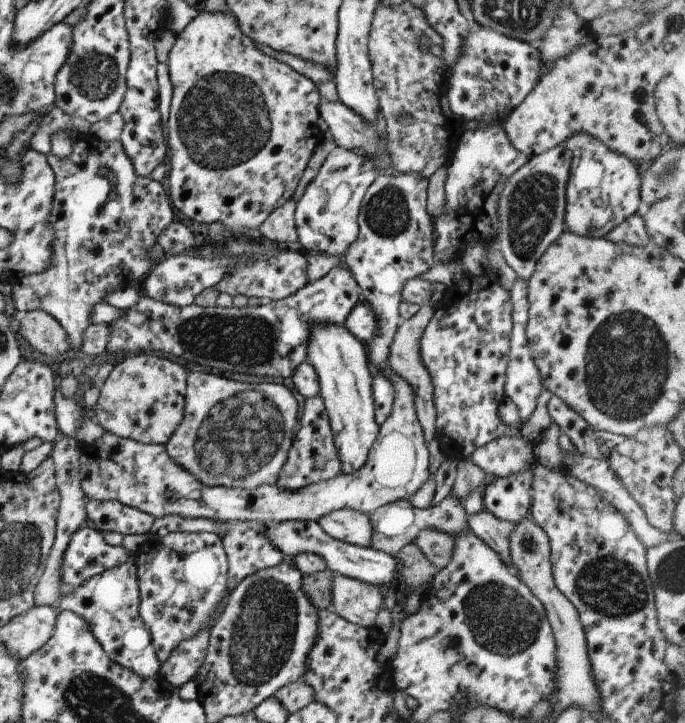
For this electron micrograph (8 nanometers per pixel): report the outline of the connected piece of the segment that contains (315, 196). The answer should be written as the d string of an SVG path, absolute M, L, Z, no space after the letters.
M337 146L322 163L318 176L308 184L302 198L296 201L296 232L303 250L329 254L343 259L346 250L358 240L358 215L362 199L378 174L371 159L354 150Z

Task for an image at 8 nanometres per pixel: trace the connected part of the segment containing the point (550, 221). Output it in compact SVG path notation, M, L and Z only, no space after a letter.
M558 145L542 154L533 156L520 166L504 184L502 194L498 194L496 214L500 218L498 228L497 246L502 252L506 262L516 271L522 280L529 280L538 264L538 259L567 228L566 223L566 185L569 179L570 166L572 166L572 153L564 145Z

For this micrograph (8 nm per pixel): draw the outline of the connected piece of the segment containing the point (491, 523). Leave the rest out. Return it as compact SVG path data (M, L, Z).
M485 509L480 510L478 514L468 515L468 518L472 532L482 542L488 543L494 552L498 552L500 560L508 566L513 574L517 574L519 577L518 571L514 568L512 560L510 560L510 542L508 542L512 530L516 528L516 523L498 520L496 516Z

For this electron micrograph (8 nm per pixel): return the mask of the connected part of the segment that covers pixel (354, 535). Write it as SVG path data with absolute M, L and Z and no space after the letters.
M350 508L334 510L316 522L336 540L362 547L372 544L372 522L363 512Z

